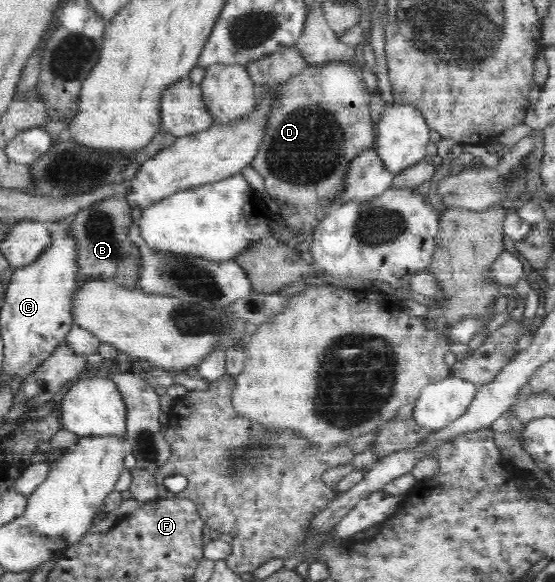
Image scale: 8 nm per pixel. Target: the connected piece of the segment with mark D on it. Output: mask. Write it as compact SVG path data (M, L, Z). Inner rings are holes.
M351 59L322 66L308 64L297 76L280 84L279 89L280 96L272 105L271 115L268 115L264 139L250 166L264 178L264 191L282 206L280 216L286 225L303 235L312 233L320 218L337 205L350 160L375 147L376 125L370 118L371 95L363 82L362 70Z

